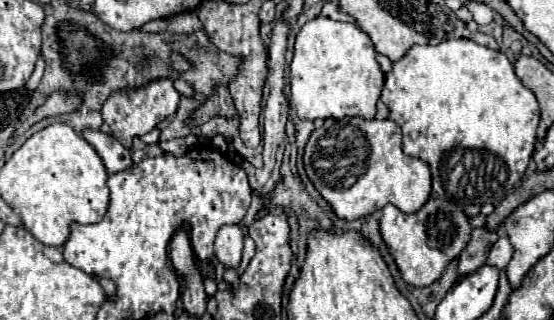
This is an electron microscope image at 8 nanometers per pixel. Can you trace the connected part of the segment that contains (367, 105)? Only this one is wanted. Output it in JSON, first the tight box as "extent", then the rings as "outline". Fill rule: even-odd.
{"extent":[291,18,383,120],"outline":[[[315,18],[307,22],[295,40],[295,56],[291,62],[291,104],[295,106],[301,120],[325,120],[325,118],[345,118],[345,116],[361,116],[375,118],[375,104],[381,98],[383,78],[377,64],[377,52],[371,38],[357,26],[349,22],[335,22],[331,18]]]}

